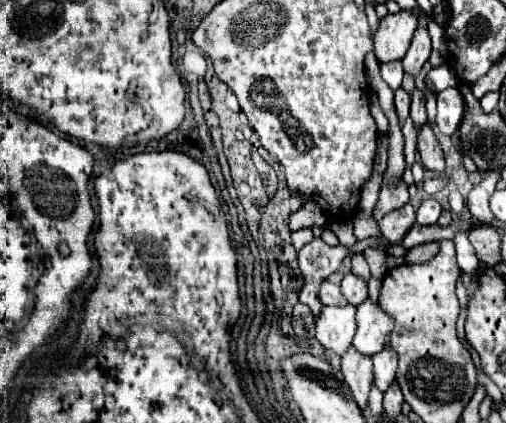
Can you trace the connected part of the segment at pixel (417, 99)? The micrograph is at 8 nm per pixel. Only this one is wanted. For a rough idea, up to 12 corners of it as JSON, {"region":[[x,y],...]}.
{"region":[[416,89],[412,93],[410,117],[416,133],[426,125],[424,95]]}

